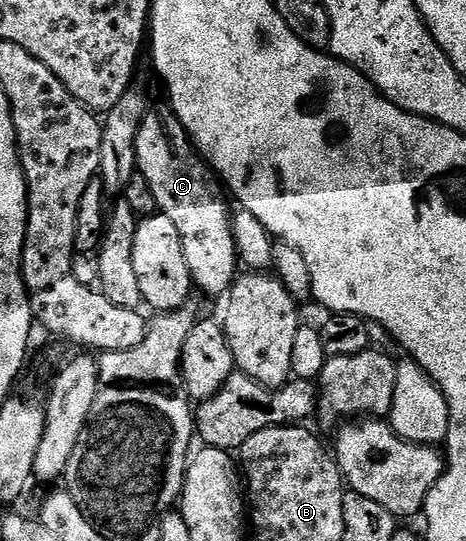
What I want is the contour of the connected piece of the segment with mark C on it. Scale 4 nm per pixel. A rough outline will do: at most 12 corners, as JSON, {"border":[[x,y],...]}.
{"border":[[153,105],[136,168],[195,289],[238,277],[233,211],[176,113]]}

